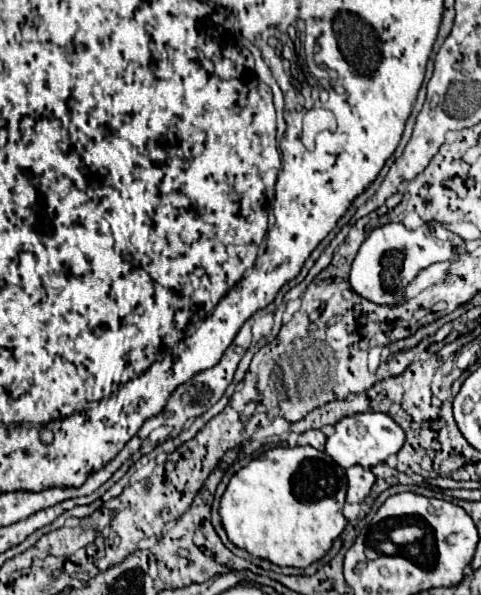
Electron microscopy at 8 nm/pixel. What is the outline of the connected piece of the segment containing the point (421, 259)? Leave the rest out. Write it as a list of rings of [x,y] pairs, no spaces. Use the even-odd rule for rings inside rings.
[[[400,222],[384,224],[364,240],[360,246],[350,272],[350,286],[352,290],[374,302],[374,304],[386,304],[396,306],[402,302],[404,288],[418,276],[420,270],[428,268],[434,262],[444,262],[448,256],[444,256],[444,234],[438,232],[438,222],[420,226],[416,230],[408,230]]]

